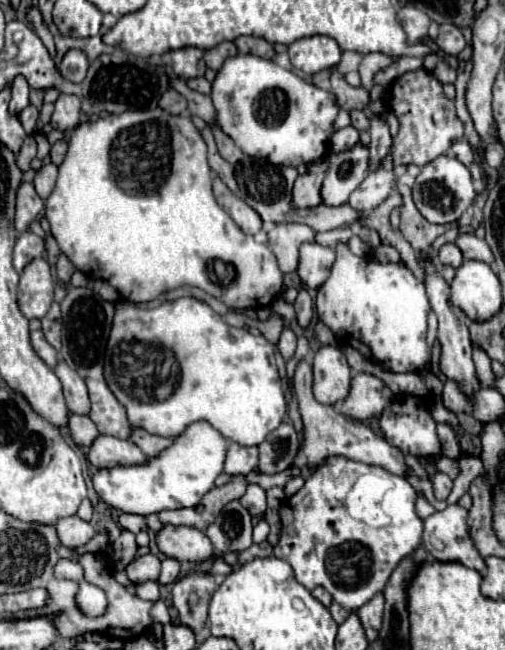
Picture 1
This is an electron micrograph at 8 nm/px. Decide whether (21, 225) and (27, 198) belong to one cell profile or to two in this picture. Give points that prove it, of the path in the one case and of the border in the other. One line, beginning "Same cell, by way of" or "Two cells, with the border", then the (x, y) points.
Same cell, by way of (21, 211)

